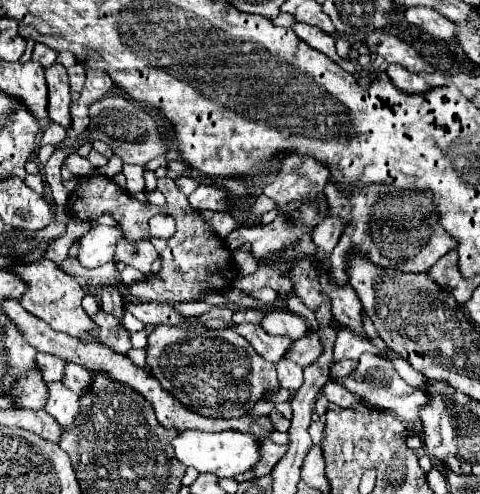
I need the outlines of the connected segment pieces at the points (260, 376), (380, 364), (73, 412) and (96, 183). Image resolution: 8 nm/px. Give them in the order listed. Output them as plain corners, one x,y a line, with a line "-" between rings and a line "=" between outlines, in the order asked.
179,324
157,326
147,340
147,366
151,374
189,410
215,416
239,418
249,414
267,392
277,392
275,364
261,358
253,346
233,330
=
363,354
359,358
359,366
353,370
353,374
349,374
349,378
329,378
341,386
345,386
349,392
357,394
361,398
363,404
367,404
369,408
377,408
377,410
389,410
393,412
397,418
401,418
403,422
413,422
419,416
419,410
425,406
427,396
417,390
411,388
405,380
399,378
399,374
395,372
393,364
389,360
385,360
383,356
373,356
373,354
=
51,382
45,412
51,414
61,426
61,432
65,432
73,428
75,418
81,414
81,402
77,394
73,394
67,386
63,386
63,382
=
93,174
93,176
79,178
79,186
71,192
69,202
67,202
67,214
71,218
83,220
83,222
97,220
103,214
109,214
121,226
125,238
141,240
141,238
149,238
149,218
153,216
153,204
139,202
131,194
127,194
127,190
117,186
111,178
101,176
101,174

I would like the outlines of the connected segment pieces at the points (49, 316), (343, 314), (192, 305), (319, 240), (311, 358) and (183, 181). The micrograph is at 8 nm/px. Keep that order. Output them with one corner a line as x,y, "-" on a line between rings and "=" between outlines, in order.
43,258
41,262
31,262
31,264
21,264
21,266
5,266
5,270
11,270
27,284
27,290
19,298
19,302
29,314
41,318
57,332
65,332
83,342
93,342
91,336
87,334
89,330
93,330
93,322
81,306
81,298
85,296
85,292
73,276
65,274
55,262
49,262
47,258
=
321,268
321,288
325,290
325,294
329,294
331,300
331,312
335,316
335,320
353,332
361,332
363,330
363,320
361,320
361,302
355,294
355,290
349,284
337,286
329,274
325,272
325,268
=
177,302
173,304
175,310
181,314
181,316
199,316
203,312
209,312
211,306
205,304
205,302
=
329,216
329,218
325,218
321,222
321,226
317,226
311,232
311,240
315,242
317,248
321,248
321,250
325,250
329,254
337,246
343,230
345,230
345,220
343,218
331,218
=
311,332
311,334
307,334
305,338
299,338
299,340
293,344
291,352
289,352
285,358
293,360
293,362
297,362
297,364
301,364
301,366
309,366
309,364
313,364
319,356
321,356
321,340
317,338
315,332
=
181,176
181,178
177,178
175,180
175,184
177,184
177,188
185,194
185,196
189,196
197,186
199,186
199,182
197,180
193,180
193,178
187,178
187,176

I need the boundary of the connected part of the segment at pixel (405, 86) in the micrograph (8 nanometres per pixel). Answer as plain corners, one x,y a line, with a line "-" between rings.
391,64
391,80
395,82
397,88
401,88
401,92
407,92
407,94
417,94
417,92
431,90
431,86
419,74
411,74
403,66

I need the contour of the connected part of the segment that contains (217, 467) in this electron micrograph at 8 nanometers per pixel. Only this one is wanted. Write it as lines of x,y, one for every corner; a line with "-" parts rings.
179,432
173,438
173,450
175,456
187,466
197,472
215,474
219,478
233,478
235,474
251,470
259,460
259,442
253,434
241,434
241,432

